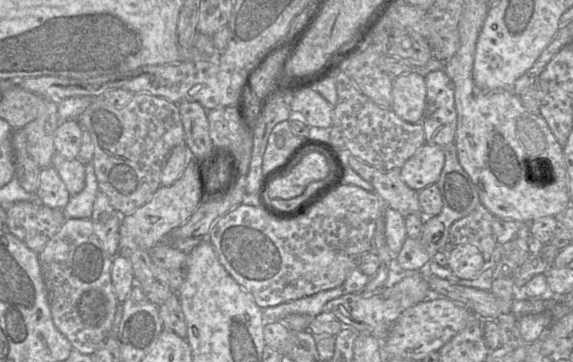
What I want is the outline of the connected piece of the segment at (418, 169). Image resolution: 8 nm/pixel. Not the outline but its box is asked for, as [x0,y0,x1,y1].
[400,143,444,192]

